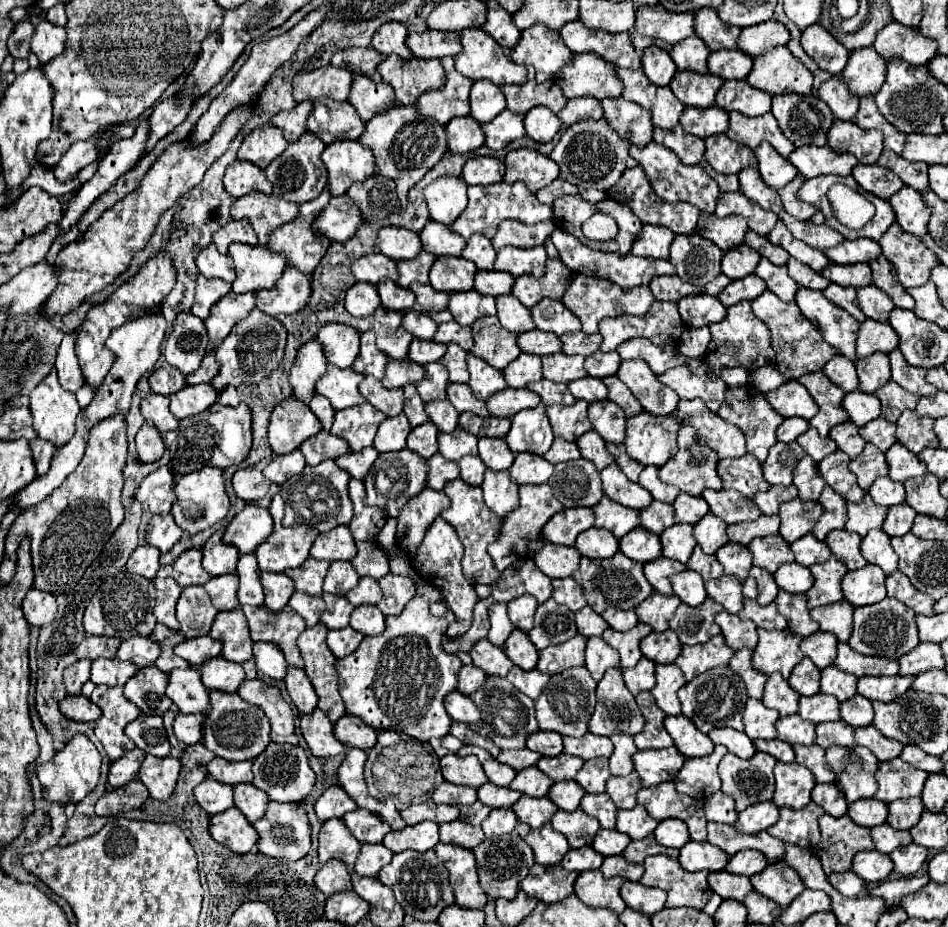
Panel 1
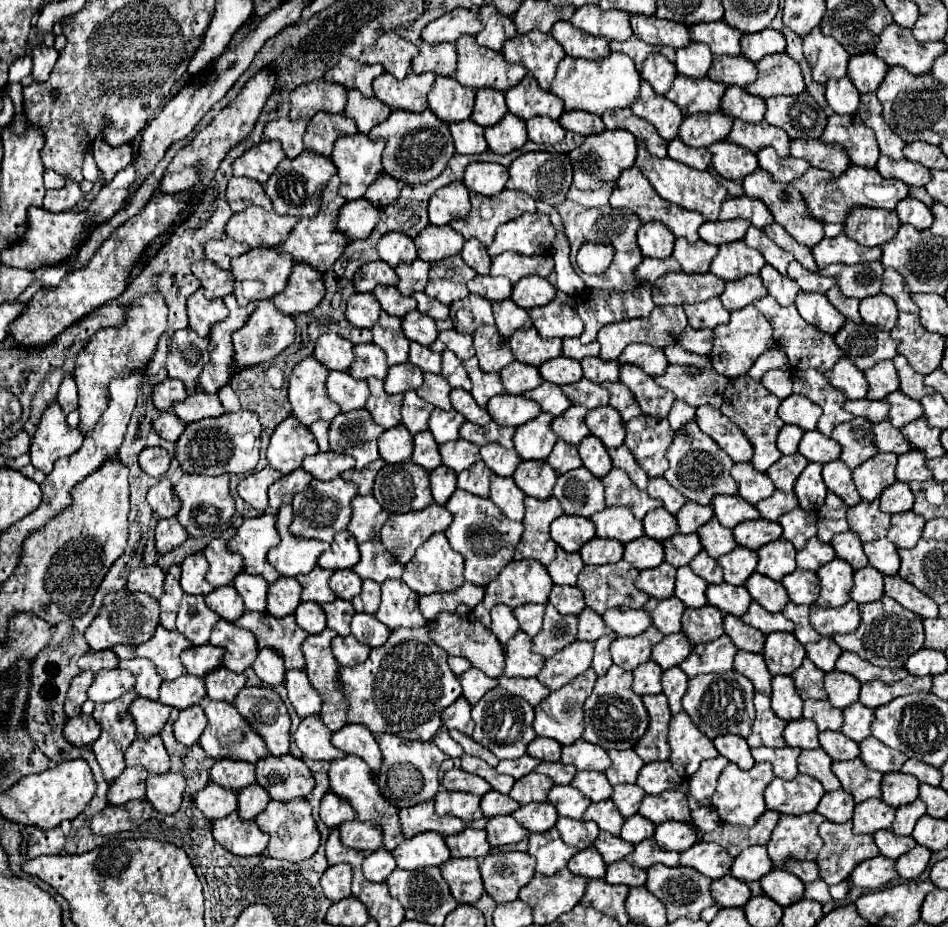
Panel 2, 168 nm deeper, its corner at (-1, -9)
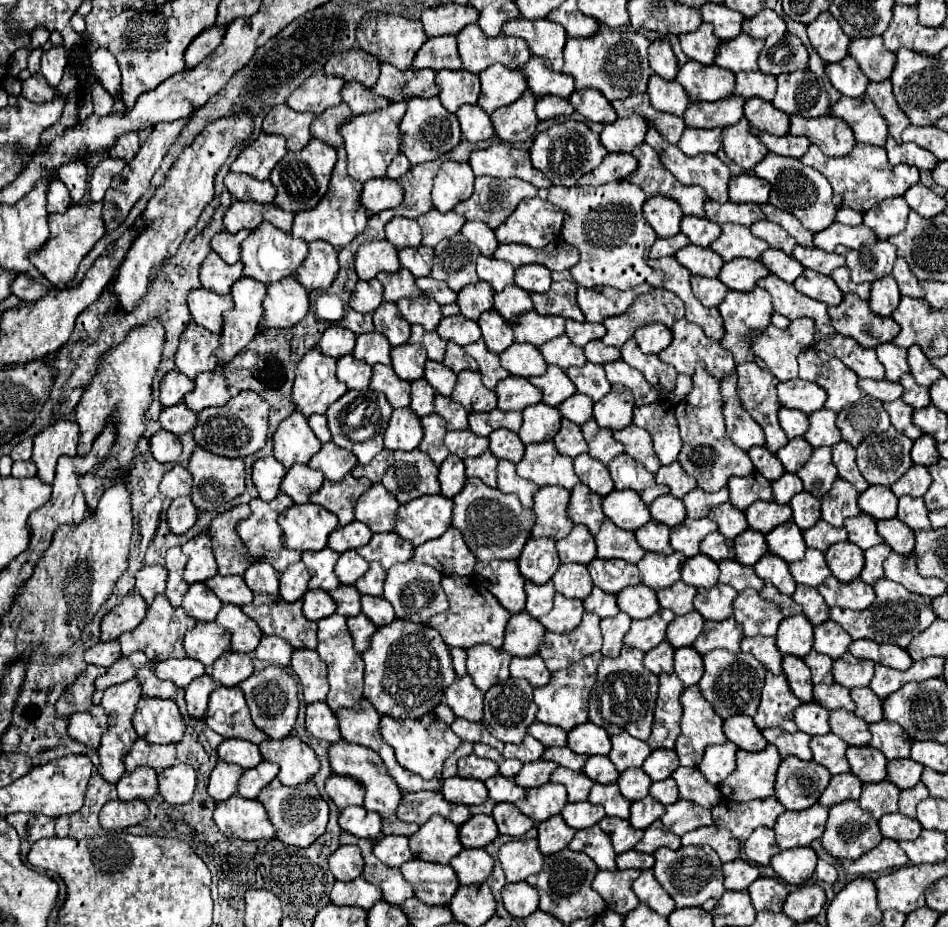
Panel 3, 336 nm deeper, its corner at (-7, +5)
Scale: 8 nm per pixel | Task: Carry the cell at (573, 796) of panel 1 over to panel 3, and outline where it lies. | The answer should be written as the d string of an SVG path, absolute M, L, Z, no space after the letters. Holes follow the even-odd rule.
M556 768L552 772L552 782L560 782L560 784L566 786L568 802L586 800L590 788L594 786L594 782L582 770L580 772L572 772L568 768Z

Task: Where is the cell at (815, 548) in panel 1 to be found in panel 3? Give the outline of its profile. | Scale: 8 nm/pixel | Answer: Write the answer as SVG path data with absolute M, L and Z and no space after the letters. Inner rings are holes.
M820 520L816 526L812 526L808 532L804 532L804 540L806 540L806 546L810 548L818 548L822 552L826 552L832 544L836 542L842 542L846 540L848 534L844 528L834 528L832 524Z

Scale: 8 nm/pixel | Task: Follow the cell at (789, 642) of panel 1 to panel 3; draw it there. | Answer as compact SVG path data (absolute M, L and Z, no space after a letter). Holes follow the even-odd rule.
M804 614L784 618L776 634L778 650L782 654L794 654L794 656L804 658L812 650L812 644L814 644L812 630L814 626L808 622L808 618L804 618Z

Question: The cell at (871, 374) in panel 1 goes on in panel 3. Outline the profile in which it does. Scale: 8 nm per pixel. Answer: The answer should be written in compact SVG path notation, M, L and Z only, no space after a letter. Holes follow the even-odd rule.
M888 342L888 344L876 346L876 354L878 354L878 360L882 362L882 366L886 368L886 380L896 382L904 372L910 372L908 354L904 348L898 348L896 344Z

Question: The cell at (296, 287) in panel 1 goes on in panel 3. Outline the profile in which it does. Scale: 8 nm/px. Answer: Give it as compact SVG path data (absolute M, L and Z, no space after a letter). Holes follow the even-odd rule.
M320 240L310 242L310 254L300 264L296 276L308 290L328 290L338 274L338 250Z

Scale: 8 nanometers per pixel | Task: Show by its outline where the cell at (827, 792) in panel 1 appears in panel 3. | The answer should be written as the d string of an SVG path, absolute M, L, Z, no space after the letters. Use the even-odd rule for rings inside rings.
M848 772L848 774L836 774L832 776L828 788L824 790L824 794L820 796L820 804L830 808L834 804L840 804L844 800L858 800L862 792L862 782L860 778L856 778L856 774Z

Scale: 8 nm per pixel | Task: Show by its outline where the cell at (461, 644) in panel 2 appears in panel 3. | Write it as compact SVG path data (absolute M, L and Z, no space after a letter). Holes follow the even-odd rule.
M456 574L444 576L442 588L448 596L450 608L442 614L436 614L430 620L430 626L438 630L438 634L448 646L458 646L468 650L476 644L492 644L496 648L504 644L504 628L508 624L510 614L508 610L504 610L504 606L500 606L500 602L496 602L492 594L488 594L488 590L476 580L476 576L464 576L464 578Z

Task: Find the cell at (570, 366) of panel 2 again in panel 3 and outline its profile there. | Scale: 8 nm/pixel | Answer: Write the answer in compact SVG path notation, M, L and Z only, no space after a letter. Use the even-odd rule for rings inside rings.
M558 336L558 338L542 344L540 352L542 352L546 364L554 364L554 366L558 366L562 370L586 364L584 350L580 346L574 346L568 340L568 336Z

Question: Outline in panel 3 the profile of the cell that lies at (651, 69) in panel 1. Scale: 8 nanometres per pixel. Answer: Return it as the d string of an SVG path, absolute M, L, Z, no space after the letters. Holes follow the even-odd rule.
M658 38L650 44L648 50L648 60L650 60L650 68L664 80L674 80L676 72L678 72L678 62L676 56L672 52L672 46L668 40Z

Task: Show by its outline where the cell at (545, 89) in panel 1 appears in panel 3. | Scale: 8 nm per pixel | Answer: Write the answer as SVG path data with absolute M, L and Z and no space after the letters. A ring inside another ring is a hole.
M532 56L524 66L522 66L526 78L528 78L528 86L536 96L542 94L554 94L554 96L562 96L568 98L574 92L574 78L562 72L554 72L550 70L548 62L544 62L544 58L540 56Z

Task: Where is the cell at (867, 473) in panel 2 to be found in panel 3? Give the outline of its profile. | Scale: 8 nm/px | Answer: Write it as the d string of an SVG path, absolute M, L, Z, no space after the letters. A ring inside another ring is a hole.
M890 426L886 432L870 434L868 438L864 438L864 442L860 442L860 446L856 448L856 466L868 484L892 486L914 464L910 458L910 450L912 450L912 440L902 432L898 432L894 426Z

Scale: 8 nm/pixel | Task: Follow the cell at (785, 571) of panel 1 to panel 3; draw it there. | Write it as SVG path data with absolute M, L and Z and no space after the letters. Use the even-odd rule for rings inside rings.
M806 548L804 558L790 564L790 572L798 584L812 588L818 588L832 574L824 560L824 552L816 548Z

